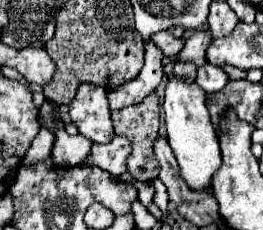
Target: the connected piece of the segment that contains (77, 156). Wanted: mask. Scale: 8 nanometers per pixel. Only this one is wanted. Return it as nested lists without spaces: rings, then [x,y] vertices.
[[[55,113],[57,125],[57,143],[53,147],[53,159],[61,167],[71,167],[71,165],[81,165],[87,155],[91,153],[93,141],[89,141],[83,135],[67,135],[65,125],[61,121],[59,113]]]

